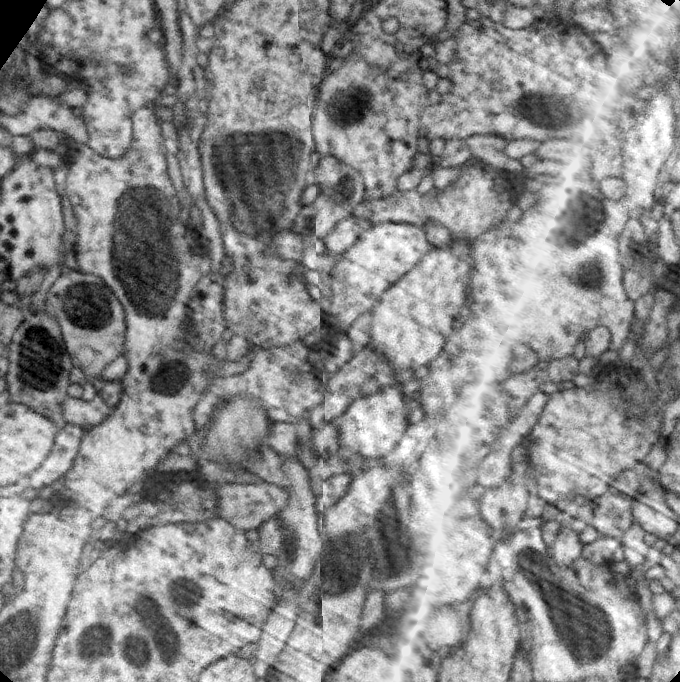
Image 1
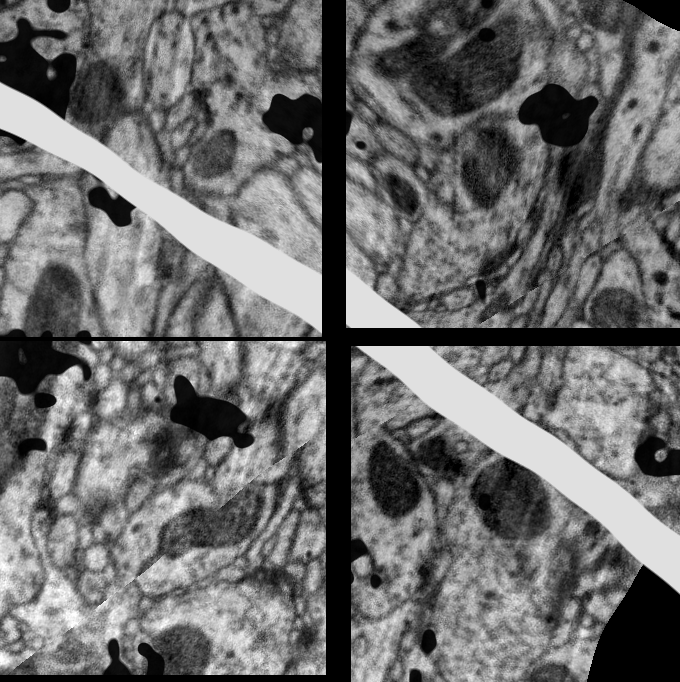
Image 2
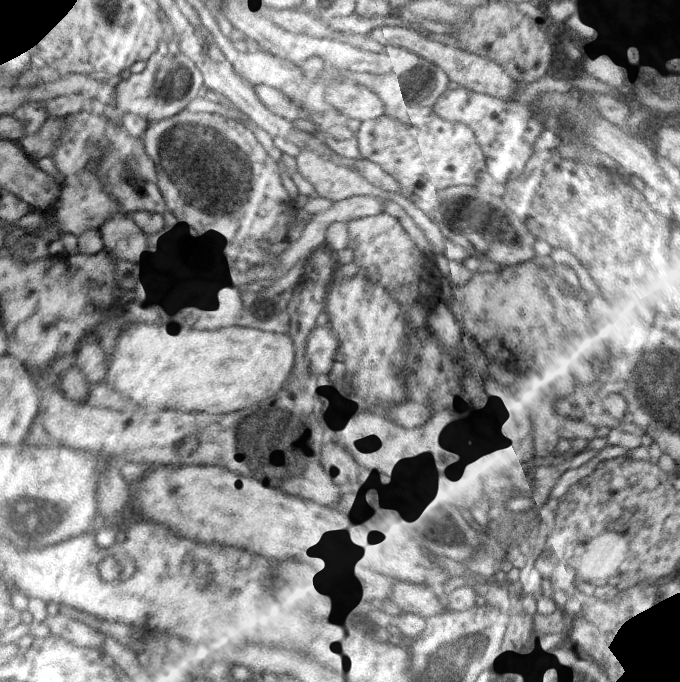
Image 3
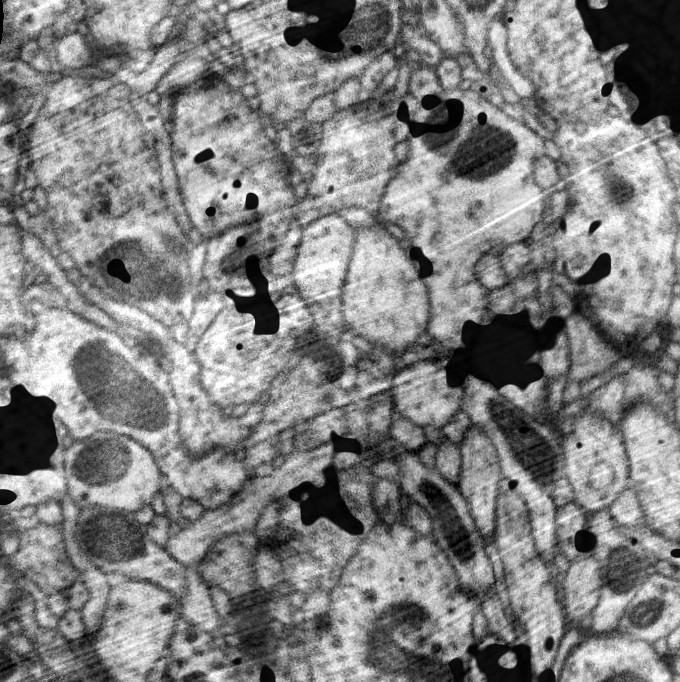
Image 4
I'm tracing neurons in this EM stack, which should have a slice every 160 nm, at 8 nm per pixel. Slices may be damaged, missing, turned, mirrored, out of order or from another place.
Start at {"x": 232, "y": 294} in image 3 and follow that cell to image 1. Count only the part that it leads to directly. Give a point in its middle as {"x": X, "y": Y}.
{"x": 372, "y": 427}

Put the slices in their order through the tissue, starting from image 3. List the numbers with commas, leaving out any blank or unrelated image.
3, 2, 4, 1

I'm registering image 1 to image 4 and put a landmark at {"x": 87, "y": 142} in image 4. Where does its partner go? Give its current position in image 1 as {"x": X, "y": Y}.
{"x": 274, "y": 40}

